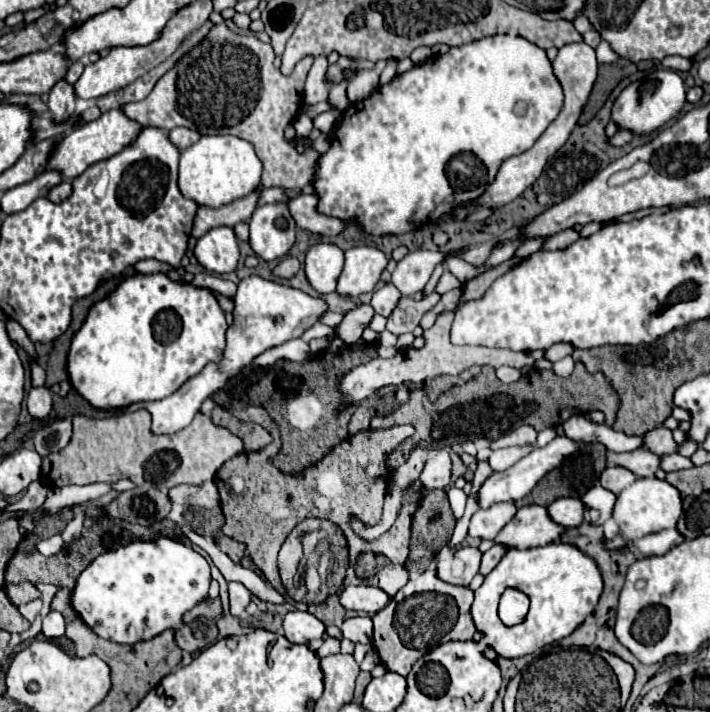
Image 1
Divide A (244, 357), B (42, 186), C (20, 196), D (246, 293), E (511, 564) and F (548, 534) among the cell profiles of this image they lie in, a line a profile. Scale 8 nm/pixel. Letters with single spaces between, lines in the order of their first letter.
A D
B C
E
F

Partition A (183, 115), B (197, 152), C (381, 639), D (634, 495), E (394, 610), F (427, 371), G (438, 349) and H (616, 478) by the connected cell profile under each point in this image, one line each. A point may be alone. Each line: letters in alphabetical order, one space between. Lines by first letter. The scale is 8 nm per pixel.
A
B
C E
D
F G
H

